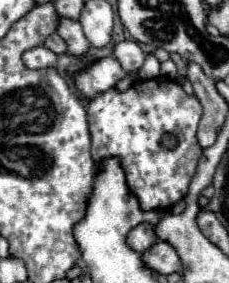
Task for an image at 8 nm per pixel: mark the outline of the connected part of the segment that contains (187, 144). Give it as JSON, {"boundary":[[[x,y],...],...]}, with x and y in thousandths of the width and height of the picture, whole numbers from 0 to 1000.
{"boundary":[[[738,276],[598,283],[546,325],[511,325],[502,311],[441,325],[380,375],[415,615],[432,608],[432,580],[459,558],[511,558],[528,594],[546,601],[555,664],[607,707],[616,742],[738,742],[764,714],[817,693],[825,643],[852,615],[869,551],[886,537],[886,523],[860,502],[860,438],[878,424],[878,403],[886,403],[886,382],[860,339],[817,339],[790,297]]]}

